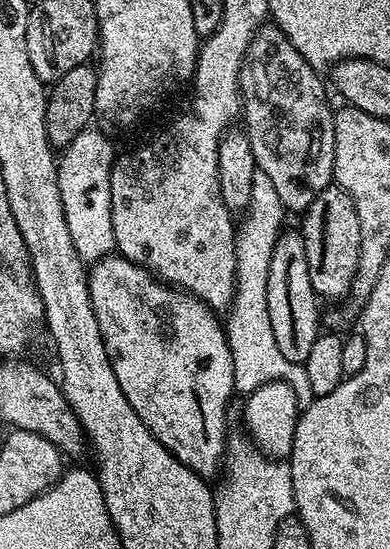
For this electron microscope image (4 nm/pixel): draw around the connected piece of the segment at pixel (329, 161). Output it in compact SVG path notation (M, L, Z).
M263 24L256 32L256 36L252 40L252 44L246 53L246 59L242 62L242 72L238 77L238 87L242 93L242 113L241 121L244 125L244 131L247 140L252 148L252 156L255 158L257 169L264 172L264 176L268 176L268 180L272 180L272 184L276 187L276 193L280 195L280 204L287 211L298 210L297 212L305 212L312 204L312 200L316 200L316 196L320 196L320 192L324 192L334 182L334 116L335 111L330 110L330 106L326 103L326 90L328 94L328 86L321 82L319 71L310 66L300 52L296 52L296 48L292 48L292 44L282 29L273 24Z

